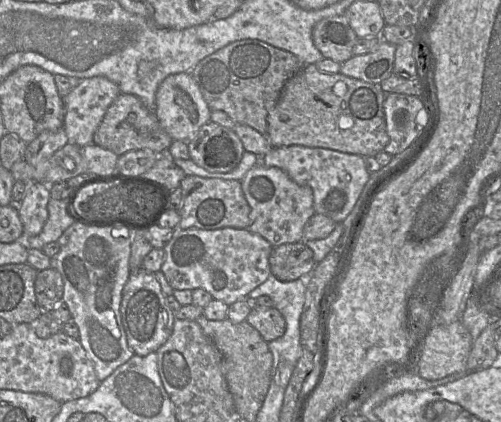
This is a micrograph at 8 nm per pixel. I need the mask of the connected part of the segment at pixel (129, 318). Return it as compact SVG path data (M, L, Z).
M144 269L132 271L124 285L120 315L128 346L138 356L156 352L171 335L176 320L154 273Z

